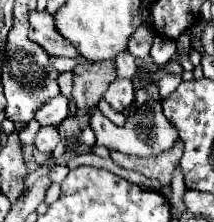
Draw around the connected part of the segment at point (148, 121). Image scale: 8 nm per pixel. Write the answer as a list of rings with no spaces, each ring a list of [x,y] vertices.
[[[151,100],[145,106],[141,106],[139,110],[131,112],[127,122],[123,126],[115,126],[107,116],[103,116],[97,108],[93,108],[89,112],[89,126],[91,130],[97,134],[97,144],[109,148],[109,150],[119,150],[123,154],[131,154],[131,156],[153,156],[153,154],[161,154],[161,150],[169,150],[169,146],[173,146],[173,142],[177,140],[177,130],[173,130],[173,126],[169,126],[169,120],[165,118],[159,100]]]

